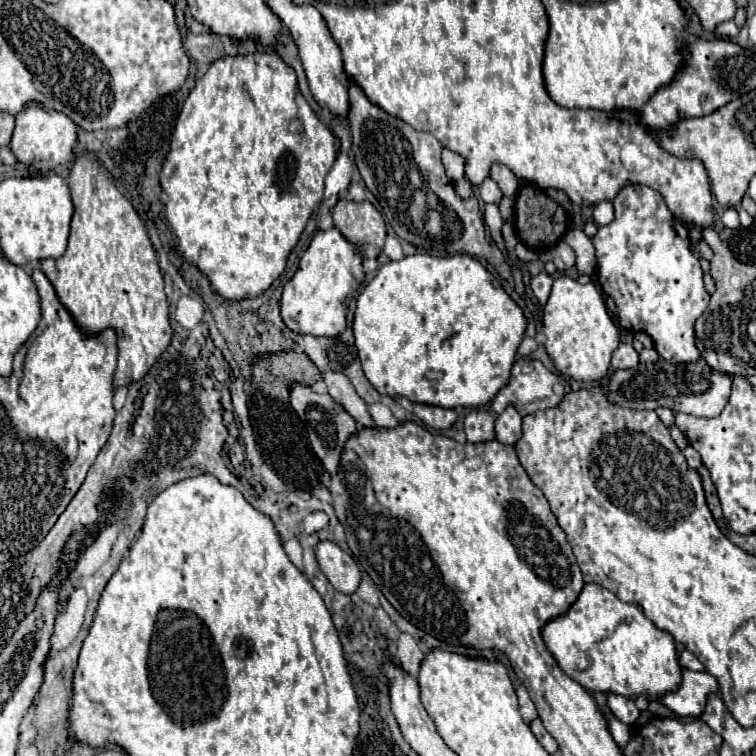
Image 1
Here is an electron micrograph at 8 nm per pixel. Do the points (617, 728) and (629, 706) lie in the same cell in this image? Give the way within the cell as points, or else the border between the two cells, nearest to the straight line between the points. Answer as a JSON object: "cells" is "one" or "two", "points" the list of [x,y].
{"cells":"two","points":[[606,705],[613,713],[613,716],[617,718],[617,720],[620,720],[621,722],[623,722],[623,724],[632,726]]}

